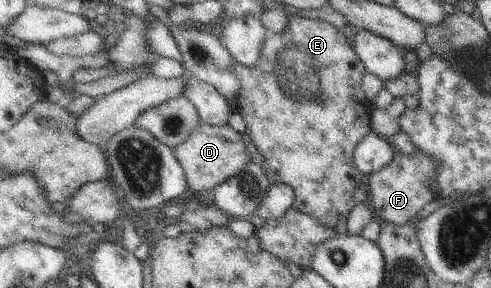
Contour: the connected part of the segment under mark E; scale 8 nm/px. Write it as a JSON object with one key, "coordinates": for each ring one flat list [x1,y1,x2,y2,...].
{"coordinates":[[299,16,288,19,284,33,267,36,261,56,258,65,245,66,234,63,233,69,235,76,240,80,240,93,237,101,235,101,237,113,243,117,246,124,246,133,250,136,252,143,263,157,264,162,260,167,263,169,270,185,284,182,293,189,295,202,292,207,296,211,309,215,312,219,319,221,324,227,343,229,350,212,357,205,353,200,355,189,359,187,365,188,366,184,365,175,354,165,354,150,361,142,361,139,369,133,370,119,372,118,373,107,365,98,362,89,362,78,366,73,365,67,343,33,339,33,336,28,325,21,305,19]]}

